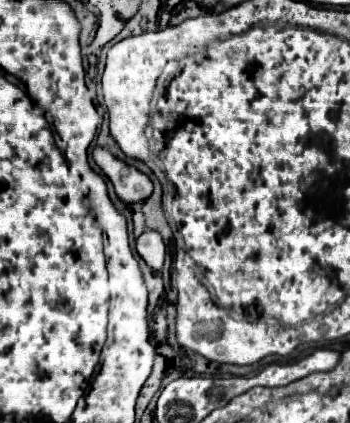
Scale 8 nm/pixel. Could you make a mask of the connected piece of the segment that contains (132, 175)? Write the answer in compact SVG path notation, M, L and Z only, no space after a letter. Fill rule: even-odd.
M96 146L92 156L96 164L102 168L102 172L114 184L118 198L122 198L128 204L150 198L154 190L152 180L144 172L140 172L136 166L126 164L124 160L118 160L114 154L110 154L108 148L102 148L102 146Z

